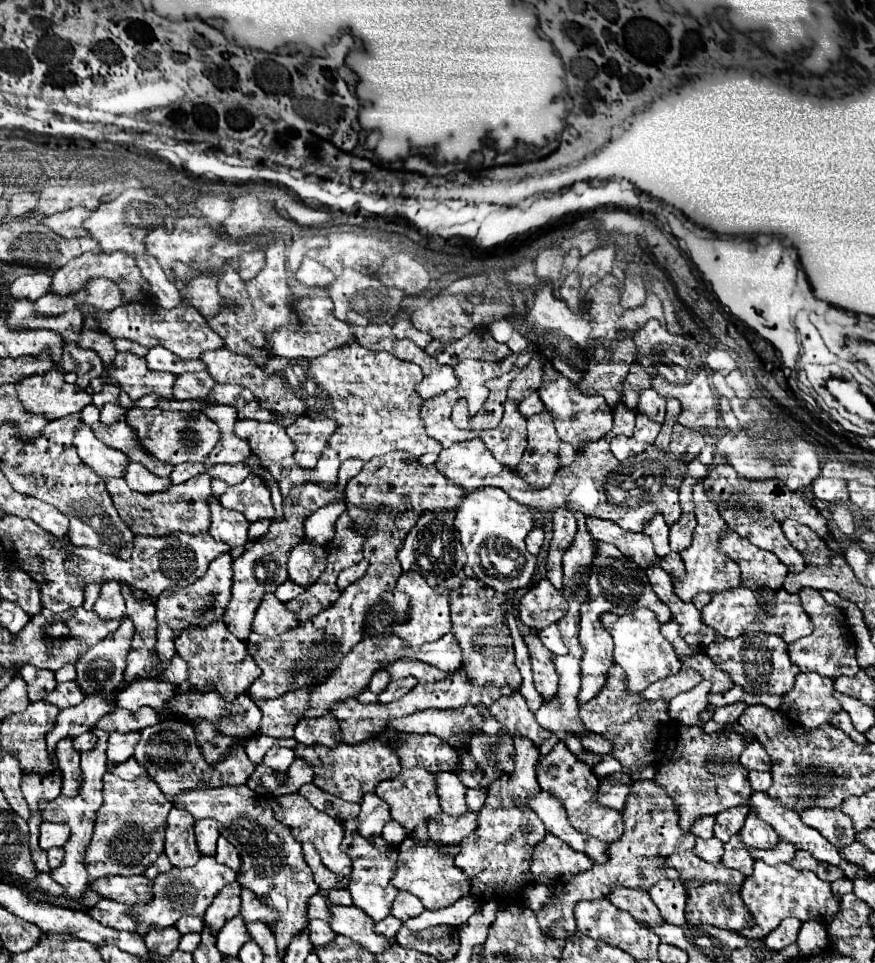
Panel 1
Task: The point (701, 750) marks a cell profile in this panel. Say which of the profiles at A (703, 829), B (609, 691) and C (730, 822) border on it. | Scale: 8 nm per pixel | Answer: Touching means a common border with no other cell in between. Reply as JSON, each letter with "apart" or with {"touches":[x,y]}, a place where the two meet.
{"A":{"touches":[698,818]},"B":{"touches":[667,744]},"C":{"touches":[732,807]}}

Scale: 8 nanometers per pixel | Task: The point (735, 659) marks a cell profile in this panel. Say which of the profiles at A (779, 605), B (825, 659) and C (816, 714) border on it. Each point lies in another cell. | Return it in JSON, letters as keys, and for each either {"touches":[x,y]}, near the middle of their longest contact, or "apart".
{"A":{"touches":[756,631]},"B":{"touches":[791,660]},"C":{"touches":[792,685]}}

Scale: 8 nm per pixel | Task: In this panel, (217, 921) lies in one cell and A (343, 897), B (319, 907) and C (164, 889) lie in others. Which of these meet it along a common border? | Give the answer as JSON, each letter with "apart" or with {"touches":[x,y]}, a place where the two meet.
{"A":"apart","B":"apart","C":{"touches":[216,895]}}

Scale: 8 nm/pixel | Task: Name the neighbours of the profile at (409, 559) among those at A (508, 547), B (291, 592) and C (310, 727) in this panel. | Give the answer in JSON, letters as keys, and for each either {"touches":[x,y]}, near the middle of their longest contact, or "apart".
{"A":{"touches":[459,542]},"B":"apart","C":"apart"}

